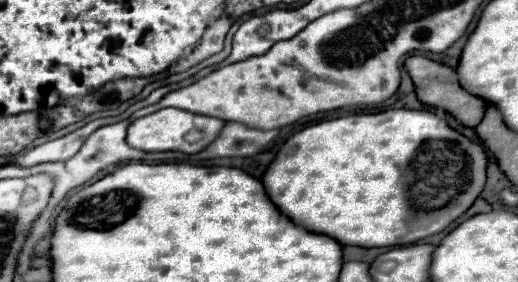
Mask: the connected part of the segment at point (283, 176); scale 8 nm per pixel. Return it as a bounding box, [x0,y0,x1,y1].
[263,108,489,248]

